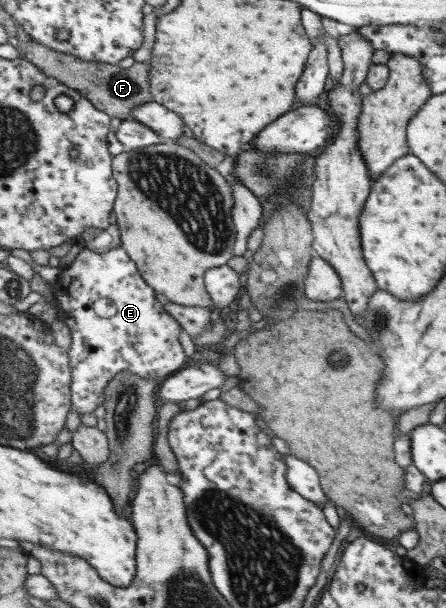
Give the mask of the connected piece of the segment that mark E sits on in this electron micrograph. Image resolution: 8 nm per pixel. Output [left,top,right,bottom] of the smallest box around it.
[55,243,189,417]

